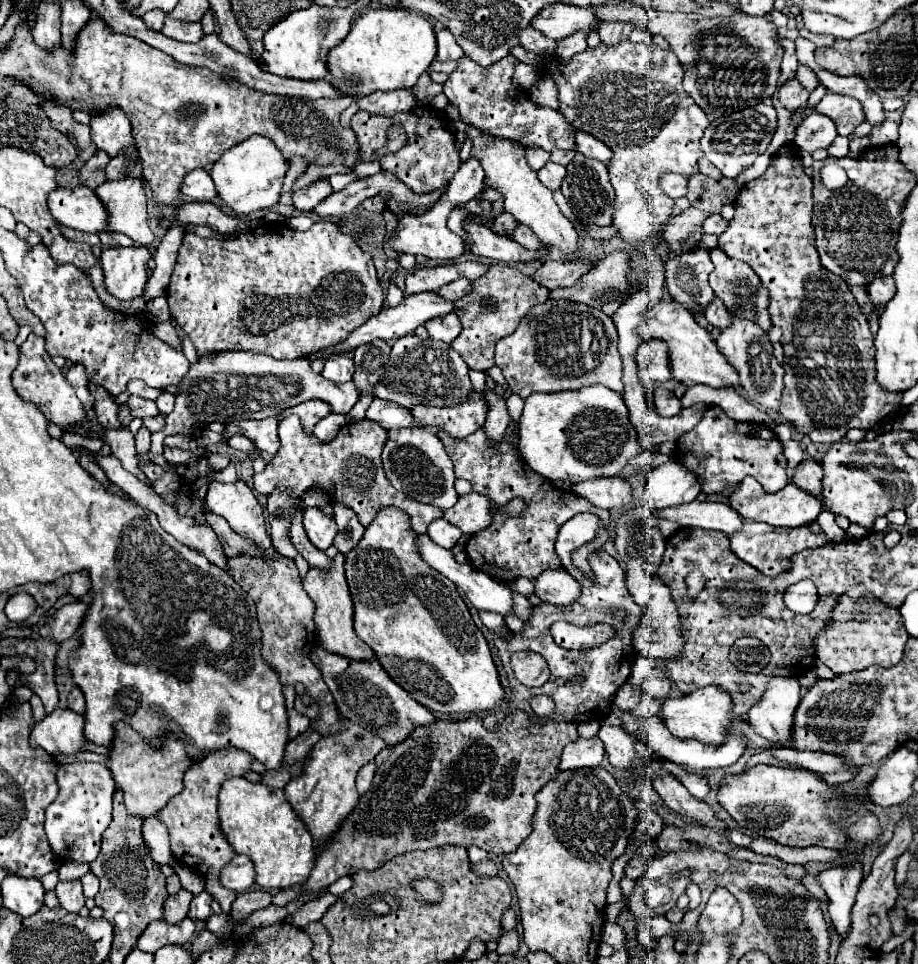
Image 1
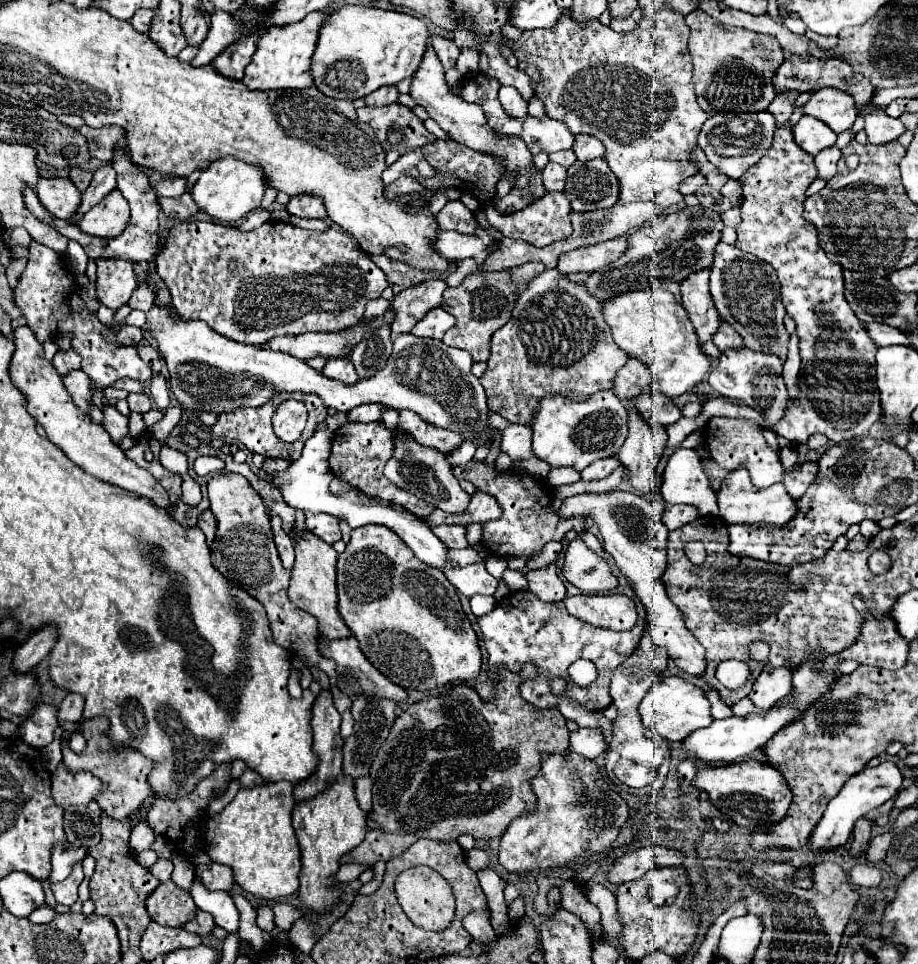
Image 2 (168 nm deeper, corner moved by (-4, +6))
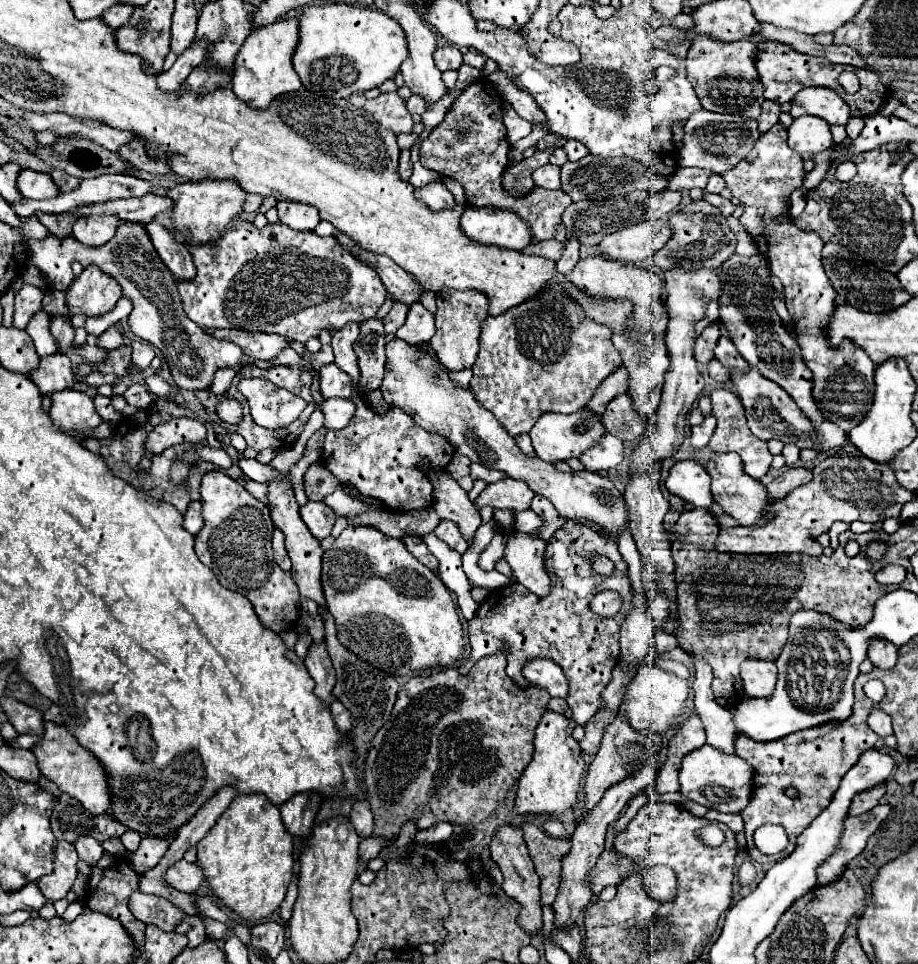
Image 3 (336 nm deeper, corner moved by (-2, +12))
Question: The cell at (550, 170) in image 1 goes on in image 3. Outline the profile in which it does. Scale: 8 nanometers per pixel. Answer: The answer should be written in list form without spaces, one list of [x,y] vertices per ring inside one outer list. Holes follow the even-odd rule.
[[[554,164],[540,166],[538,170],[534,170],[532,178],[534,178],[536,186],[550,188],[550,190],[558,190],[560,188],[560,168],[554,166]]]

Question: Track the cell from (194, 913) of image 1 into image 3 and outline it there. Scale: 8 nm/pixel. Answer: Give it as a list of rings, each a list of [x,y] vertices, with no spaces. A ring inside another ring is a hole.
[[[188,916],[188,918],[184,918],[182,920],[182,924],[176,928],[176,932],[180,932],[180,934],[184,934],[184,936],[188,936],[188,946],[190,948],[194,948],[194,946],[198,946],[200,942],[204,942],[206,940],[206,932],[204,932],[204,922],[202,922],[202,918],[200,916]]]

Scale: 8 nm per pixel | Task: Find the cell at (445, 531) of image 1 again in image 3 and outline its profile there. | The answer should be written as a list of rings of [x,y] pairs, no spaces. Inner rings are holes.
[[[442,520],[442,522],[438,524],[438,528],[436,528],[434,534],[436,534],[440,540],[444,540],[452,550],[456,550],[456,552],[460,552],[460,554],[464,554],[464,552],[468,550],[468,542],[466,542],[464,536],[460,534],[458,526],[456,526],[454,522],[450,522],[450,520]]]

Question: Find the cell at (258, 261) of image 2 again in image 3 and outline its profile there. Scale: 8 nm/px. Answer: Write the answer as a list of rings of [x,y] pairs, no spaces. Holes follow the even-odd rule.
[[[238,220],[216,242],[216,256],[210,256],[206,244],[190,248],[194,258],[196,276],[188,282],[176,280],[182,296],[184,312],[204,330],[246,330],[246,332],[272,332],[288,336],[296,342],[306,342],[322,330],[340,330],[348,322],[364,322],[376,316],[386,300],[386,288],[374,268],[362,264],[352,256],[334,236],[322,238],[314,232],[300,232],[284,224],[266,224],[262,230],[252,222]]]

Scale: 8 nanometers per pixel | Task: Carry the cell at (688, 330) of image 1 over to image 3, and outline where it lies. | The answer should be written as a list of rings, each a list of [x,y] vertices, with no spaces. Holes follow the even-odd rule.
[[[588,256],[578,260],[568,280],[576,284],[578,290],[584,294],[598,298],[598,300],[628,300],[632,304],[632,314],[622,332],[612,334],[612,342],[622,356],[622,364],[630,372],[630,390],[628,394],[634,400],[634,408],[642,416],[654,416],[656,408],[660,406],[664,376],[670,366],[670,356],[666,348],[666,328],[668,328],[668,312],[664,308],[662,298],[662,280],[640,268],[626,266],[618,260],[608,260],[602,256]]]

